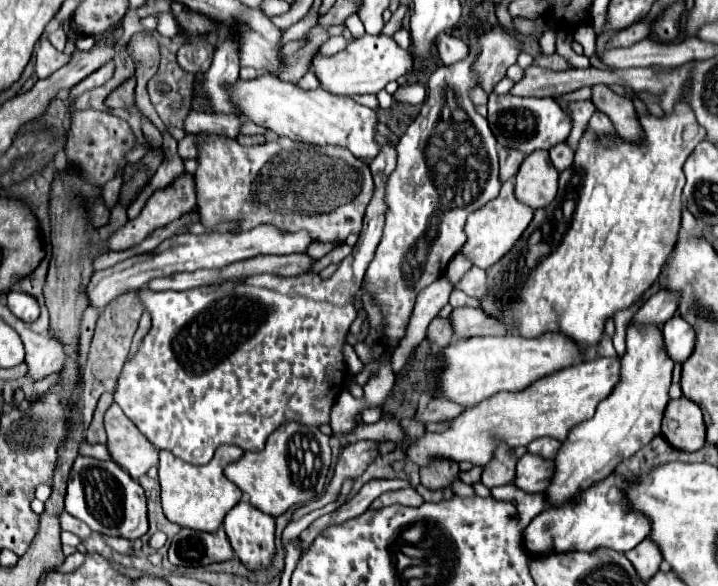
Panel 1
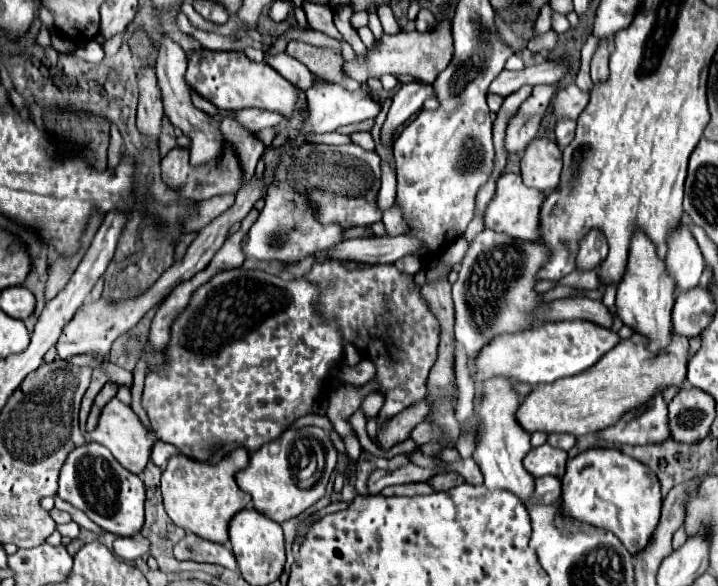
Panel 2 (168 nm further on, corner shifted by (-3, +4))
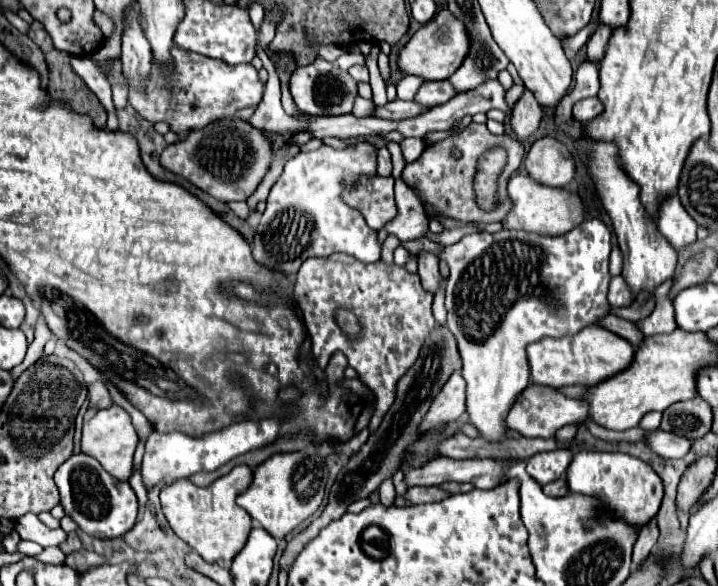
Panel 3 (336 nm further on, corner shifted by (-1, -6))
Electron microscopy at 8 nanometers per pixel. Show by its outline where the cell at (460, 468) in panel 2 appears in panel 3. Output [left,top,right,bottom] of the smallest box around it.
[406,457,508,489]

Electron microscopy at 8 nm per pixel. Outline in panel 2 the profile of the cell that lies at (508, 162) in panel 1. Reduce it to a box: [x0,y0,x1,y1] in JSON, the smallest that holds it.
[504,85,556,155]

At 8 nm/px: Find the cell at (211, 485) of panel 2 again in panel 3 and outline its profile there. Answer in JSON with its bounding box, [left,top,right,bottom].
[160,465,252,561]

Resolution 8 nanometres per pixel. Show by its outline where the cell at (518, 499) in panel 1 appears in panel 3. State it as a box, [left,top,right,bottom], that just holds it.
[544,477,570,497]

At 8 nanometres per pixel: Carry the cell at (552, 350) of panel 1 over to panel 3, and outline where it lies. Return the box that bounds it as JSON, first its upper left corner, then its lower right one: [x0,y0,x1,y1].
[528,325,634,387]

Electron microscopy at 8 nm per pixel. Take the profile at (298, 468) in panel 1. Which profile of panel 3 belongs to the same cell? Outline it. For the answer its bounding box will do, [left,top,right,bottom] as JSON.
[238,453,328,539]

